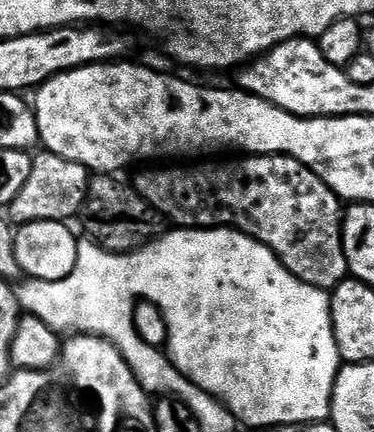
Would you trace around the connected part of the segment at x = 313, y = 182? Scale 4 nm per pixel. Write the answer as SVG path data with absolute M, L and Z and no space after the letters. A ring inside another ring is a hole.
M242 155L237 160L221 160L218 164L201 164L205 162L189 162L186 168L177 168L181 166L149 166L146 172L141 172L135 181L135 187L138 194L145 199L146 202L156 210L166 221L170 220L170 225L178 228L235 228L237 231L247 234L253 240L258 240L263 246L267 246L279 258L279 262L283 262L283 266L287 266L287 270L291 270L291 274L295 274L295 278L299 278L299 282L307 282L307 286L315 286L316 288L324 288L332 290L338 288L342 282L349 276L349 267L347 266L347 254L343 250L343 234L341 233L341 218L343 215L343 201L341 197L334 194L327 186L327 182L323 182L323 178L319 178L314 174L312 168L303 166L303 162L299 162L290 156L250 156Z

